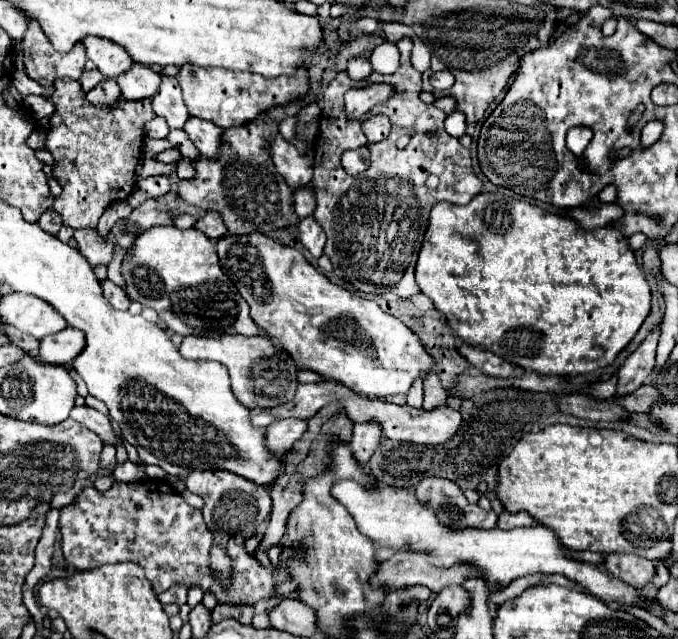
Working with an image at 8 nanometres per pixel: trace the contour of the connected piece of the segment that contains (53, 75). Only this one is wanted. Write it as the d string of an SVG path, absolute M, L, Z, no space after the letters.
M29 20L27 32L21 40L25 68L29 78L39 82L41 86L49 88L57 78L73 78L79 80L83 66L85 66L85 48L83 44L75 44L69 52L61 54L51 44L37 20Z

